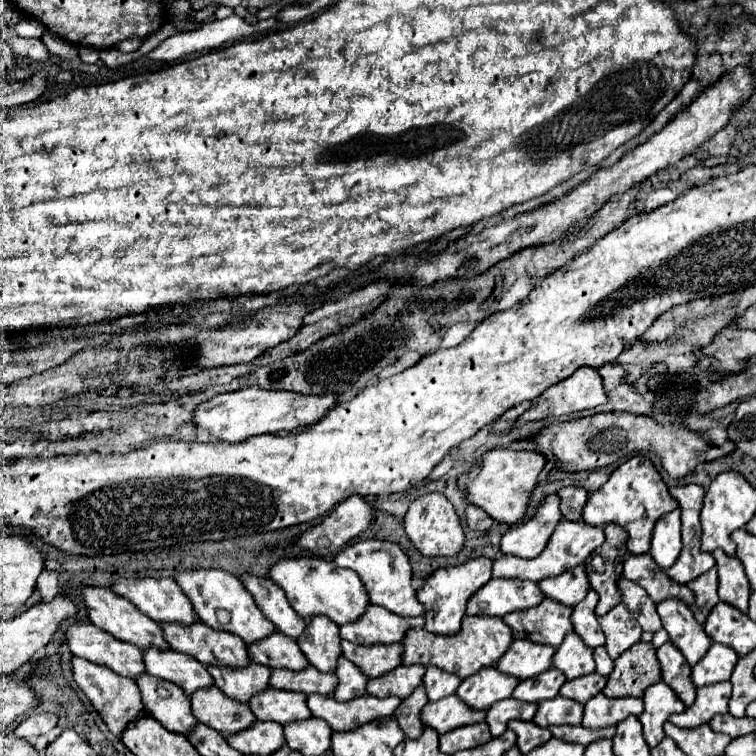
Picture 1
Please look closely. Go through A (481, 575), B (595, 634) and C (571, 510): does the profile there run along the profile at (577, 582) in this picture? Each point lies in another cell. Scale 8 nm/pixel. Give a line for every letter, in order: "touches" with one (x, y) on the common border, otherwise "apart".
A: apart
B: touches (582, 599)
C: apart

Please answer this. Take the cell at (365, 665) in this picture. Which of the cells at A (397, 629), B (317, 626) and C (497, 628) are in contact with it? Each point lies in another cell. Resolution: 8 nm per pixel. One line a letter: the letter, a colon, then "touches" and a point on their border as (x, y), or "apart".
A: touches (371, 645)
B: touches (341, 647)
C: touches (402, 653)

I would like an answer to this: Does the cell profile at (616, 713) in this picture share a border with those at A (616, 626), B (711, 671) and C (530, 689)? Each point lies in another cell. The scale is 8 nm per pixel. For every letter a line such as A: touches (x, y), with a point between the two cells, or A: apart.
A: apart
B: apart
C: apart

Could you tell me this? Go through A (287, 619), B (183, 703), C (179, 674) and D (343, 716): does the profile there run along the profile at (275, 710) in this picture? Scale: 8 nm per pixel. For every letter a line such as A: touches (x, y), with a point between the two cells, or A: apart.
A: apart
B: apart
C: apart
D: touches (307, 706)

